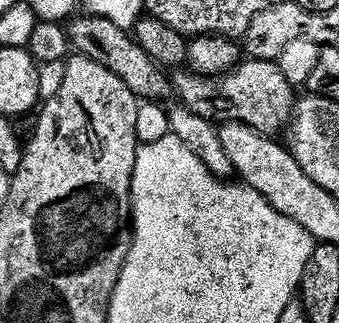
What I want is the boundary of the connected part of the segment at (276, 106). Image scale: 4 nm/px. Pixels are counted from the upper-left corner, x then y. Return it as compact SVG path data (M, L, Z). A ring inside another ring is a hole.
M247 59L224 76L199 76L178 70L172 76L173 89L182 98L181 103L205 120L213 121L214 108L223 121L234 121L252 126L265 136L273 137L294 119L295 85L284 78L284 70L272 60Z

